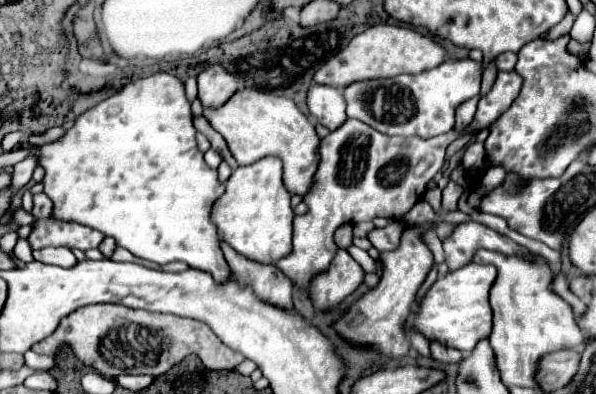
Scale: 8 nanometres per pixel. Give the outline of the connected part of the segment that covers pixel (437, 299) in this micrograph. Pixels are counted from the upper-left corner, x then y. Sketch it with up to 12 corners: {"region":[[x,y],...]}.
{"region":[[493,265],[437,279],[407,319],[465,353],[491,335]]}

